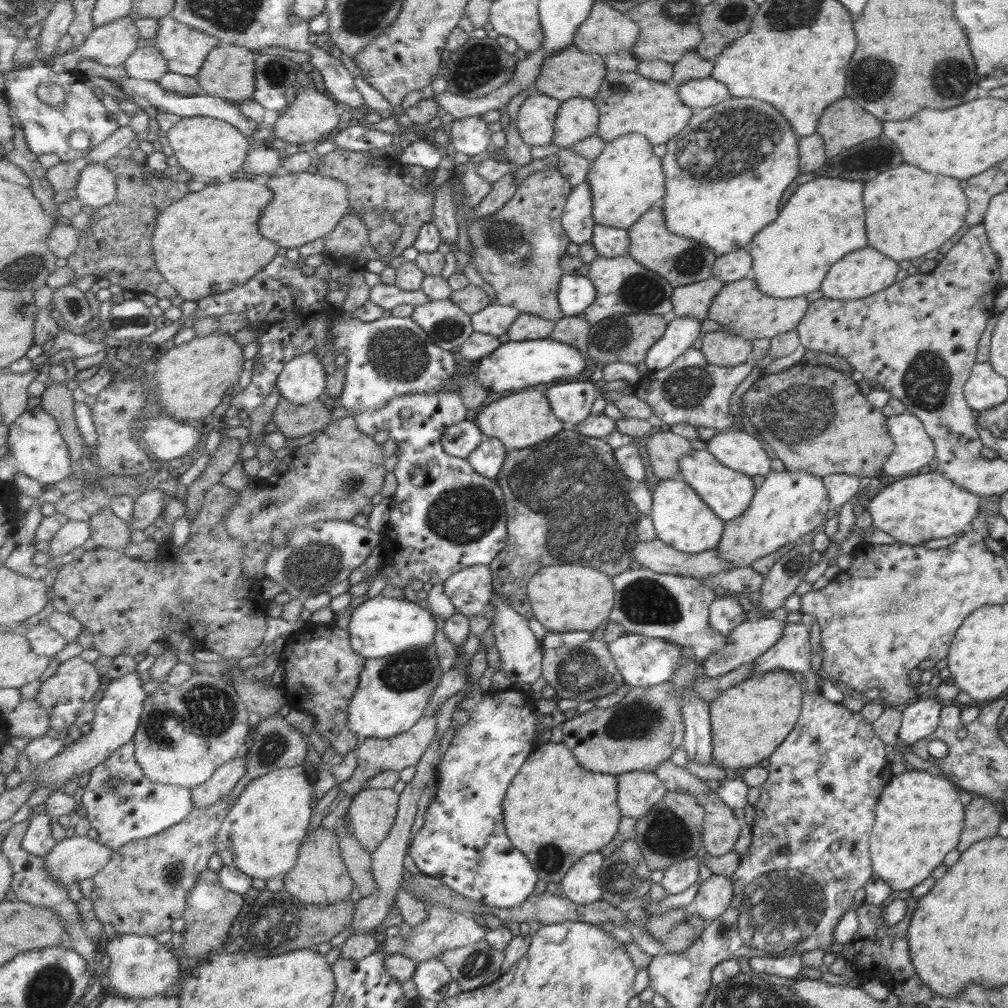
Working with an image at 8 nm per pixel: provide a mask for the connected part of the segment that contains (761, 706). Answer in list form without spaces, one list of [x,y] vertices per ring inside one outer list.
[[[784,670],[752,676],[722,692],[709,704],[715,762],[724,768],[750,768],[772,756],[772,752],[794,728],[800,716],[804,693],[792,673]]]

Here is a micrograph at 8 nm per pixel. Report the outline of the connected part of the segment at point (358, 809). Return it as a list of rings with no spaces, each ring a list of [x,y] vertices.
[[[365,788],[351,803],[350,815],[358,840],[371,852],[389,838],[397,823],[397,816],[401,810],[401,794],[394,788],[370,789]]]

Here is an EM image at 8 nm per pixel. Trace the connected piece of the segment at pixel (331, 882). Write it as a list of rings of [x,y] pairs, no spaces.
[[[318,827],[309,831],[297,867],[284,878],[285,890],[305,903],[320,905],[322,907],[346,902],[352,896],[354,888],[358,885],[346,864],[342,852],[339,836],[335,831]]]

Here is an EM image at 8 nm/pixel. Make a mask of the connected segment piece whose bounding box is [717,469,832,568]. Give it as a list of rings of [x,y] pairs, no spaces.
[[[805,470],[770,471],[753,496],[748,510],[736,519],[726,521],[725,534],[718,543],[719,557],[736,568],[750,567],[755,560],[765,558],[781,546],[796,543],[804,534],[820,526],[832,510],[826,487],[820,476]]]

